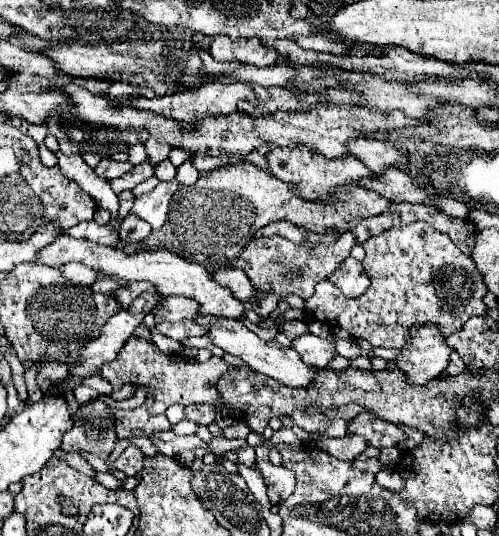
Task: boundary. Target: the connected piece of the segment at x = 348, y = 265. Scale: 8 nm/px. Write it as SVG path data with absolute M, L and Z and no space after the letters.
M347 258L331 276L329 280L347 296L347 298L357 298L361 294L365 294L365 290L369 288L369 278L363 272L361 262Z

